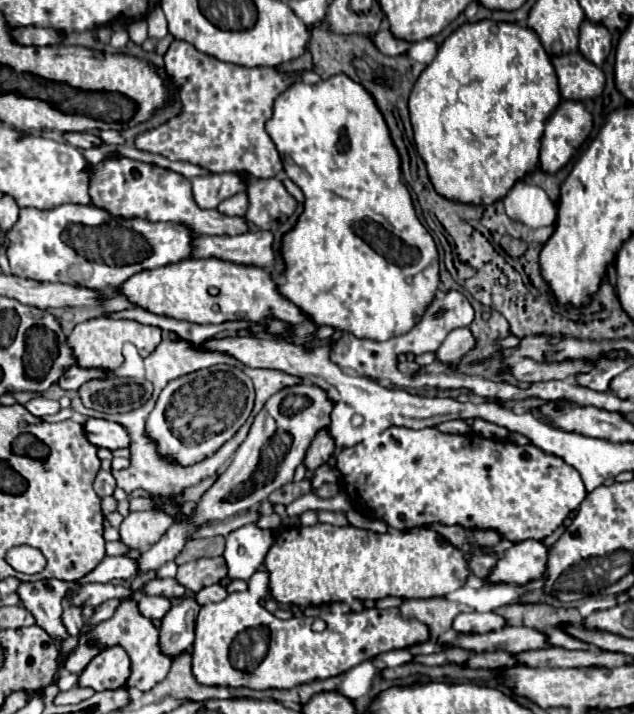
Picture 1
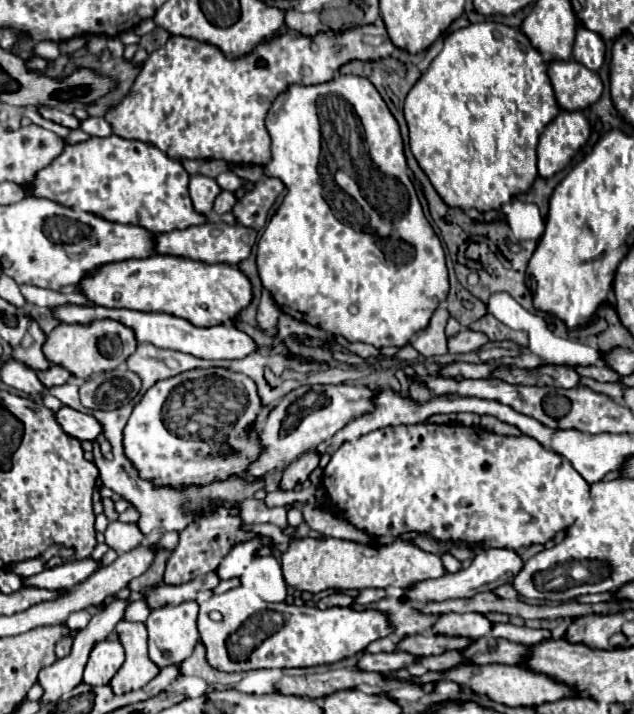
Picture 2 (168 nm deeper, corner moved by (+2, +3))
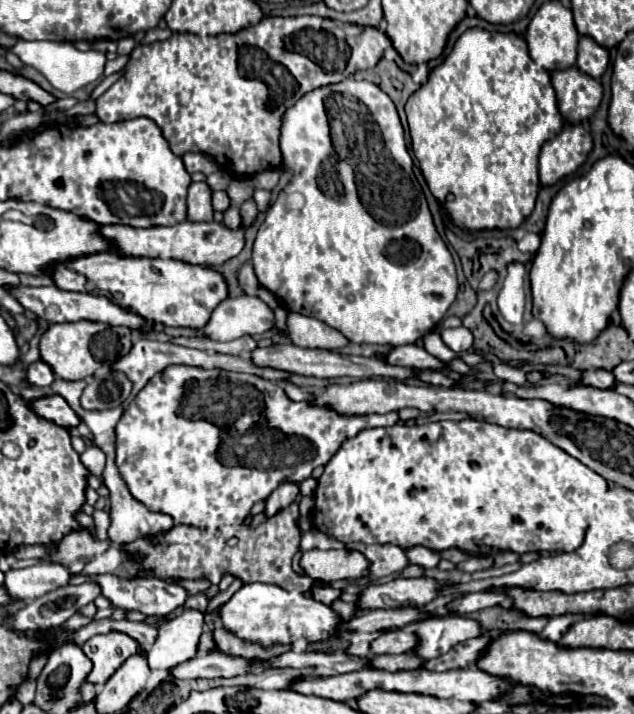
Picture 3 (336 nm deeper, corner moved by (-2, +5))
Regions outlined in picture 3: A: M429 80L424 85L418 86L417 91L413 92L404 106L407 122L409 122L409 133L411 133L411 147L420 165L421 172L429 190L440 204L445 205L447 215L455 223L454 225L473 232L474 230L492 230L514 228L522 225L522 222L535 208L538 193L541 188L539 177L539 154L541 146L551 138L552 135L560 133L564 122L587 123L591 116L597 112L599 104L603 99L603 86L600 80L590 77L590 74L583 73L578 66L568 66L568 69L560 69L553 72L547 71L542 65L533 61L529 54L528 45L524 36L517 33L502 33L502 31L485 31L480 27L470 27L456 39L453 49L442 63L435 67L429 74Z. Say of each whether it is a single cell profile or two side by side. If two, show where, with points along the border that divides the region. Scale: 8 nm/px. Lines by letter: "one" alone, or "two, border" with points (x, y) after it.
A: two, border (550, 72), (549, 75), (556, 96), (556, 104), (560, 115), (565, 120)

